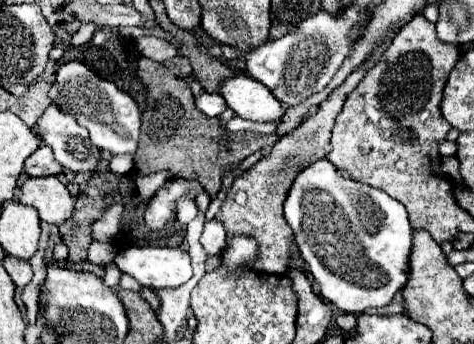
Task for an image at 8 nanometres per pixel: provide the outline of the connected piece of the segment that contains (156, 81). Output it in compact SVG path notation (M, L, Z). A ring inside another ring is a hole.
M143 57L143 59L139 61L139 65L137 65L137 75L139 75L139 79L141 79L143 83L145 83L145 87L147 87L147 111L143 113L143 123L141 123L141 139L139 139L139 149L137 149L137 153L135 153L135 167L137 167L137 171L139 171L139 175L149 175L149 173L157 173L157 171L169 171L169 177L171 177L171 179L177 179L177 177L185 177L185 179L197 179L197 181L199 181L199 183L201 183L201 185L205 187L205 191L207 191L207 193L209 193L211 197L215 197L215 195L219 193L219 189L221 189L221 173L223 173L223 169L225 169L225 167L227 167L229 163L241 163L241 161L243 161L245 157L249 157L249 155L253 155L255 151L259 151L259 149L263 149L263 147L267 147L267 145L273 145L273 143L275 143L275 141L277 141L277 139L281 137L279 133L271 133L271 135L259 135L259 133L253 133L253 131L249 131L249 133L245 133L245 131L243 131L243 133L227 133L227 135L225 135L225 133L223 133L223 129L221 129L221 123L219 123L219 119L217 119L217 117L207 117L205 113L201 113L201 111L199 111L199 109L195 107L195 97L193 97L193 93L191 93L191 89L189 89L189 85L187 85L185 81L181 81L179 77L175 77L175 75L171 75L171 73L169 73L169 69L167 69L165 65L161 65L161 63L155 63L155 61L151 61L151 59L145 59L145 57ZM223 135L225 135L225 137L227 137L227 141L229 141L229 151L227 151L227 149L223 149L223 141L221 141L221 139L223 139Z

